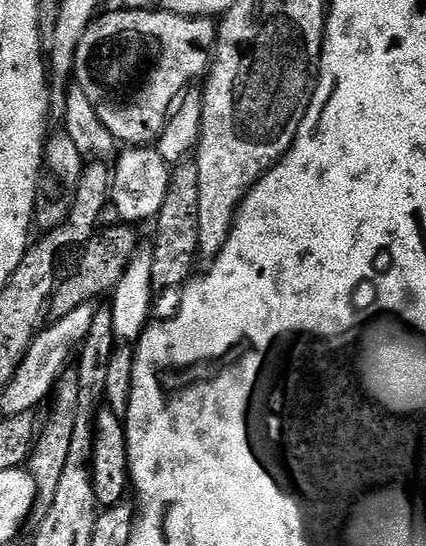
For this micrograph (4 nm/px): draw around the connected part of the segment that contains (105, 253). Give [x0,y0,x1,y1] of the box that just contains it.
[48,225,140,319]

